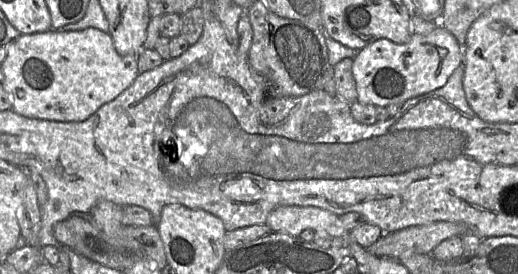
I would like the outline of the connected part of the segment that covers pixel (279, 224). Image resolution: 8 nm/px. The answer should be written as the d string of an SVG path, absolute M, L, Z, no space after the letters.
M279 206L271 211L266 223L272 232L298 237L305 229L326 231L331 237L341 237L350 249L353 240L338 215L315 206Z

